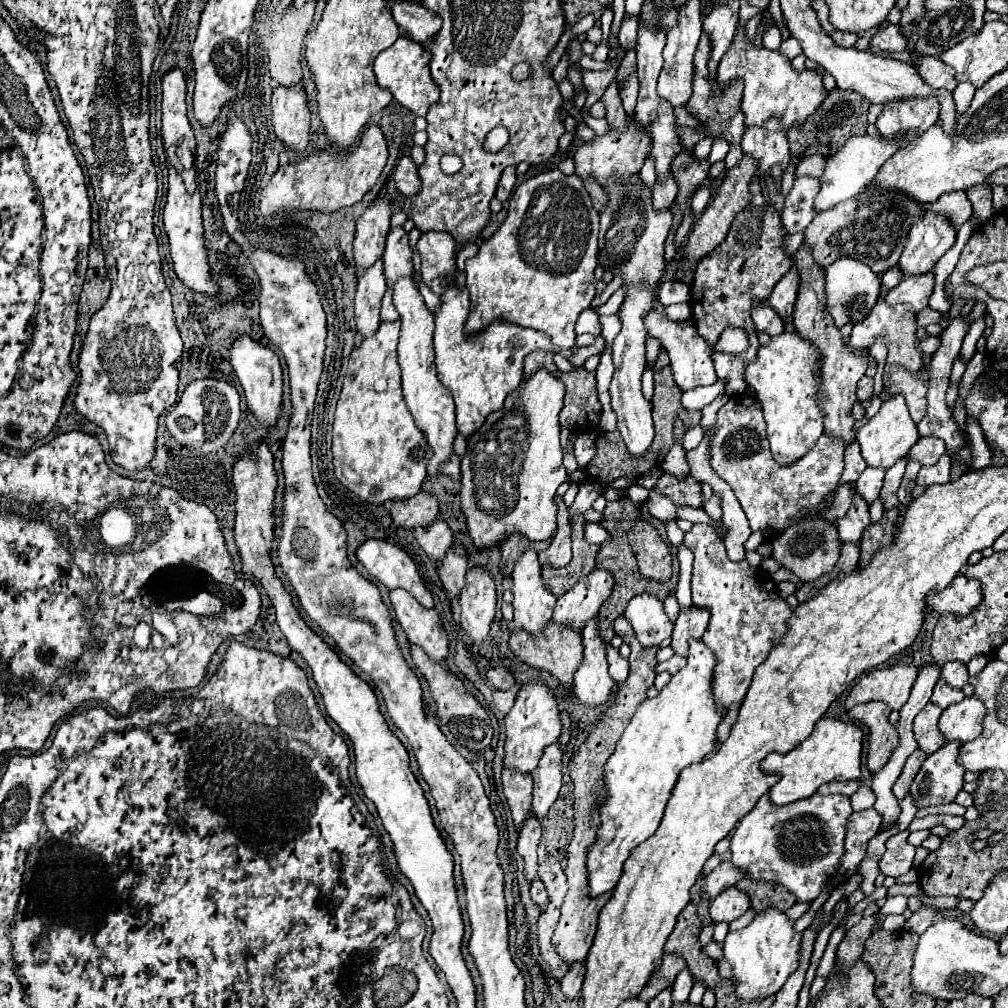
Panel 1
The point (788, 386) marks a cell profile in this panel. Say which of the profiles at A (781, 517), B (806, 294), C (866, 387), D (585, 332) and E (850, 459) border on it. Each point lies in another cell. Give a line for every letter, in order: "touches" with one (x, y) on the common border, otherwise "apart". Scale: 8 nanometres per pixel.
A: touches (769, 443)
B: touches (818, 376)
C: apart
D: apart
E: apart

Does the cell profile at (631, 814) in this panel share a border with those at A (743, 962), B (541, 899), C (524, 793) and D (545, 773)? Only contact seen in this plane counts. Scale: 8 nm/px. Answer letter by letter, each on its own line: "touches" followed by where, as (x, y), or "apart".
A: apart
B: apart
C: apart
D: apart

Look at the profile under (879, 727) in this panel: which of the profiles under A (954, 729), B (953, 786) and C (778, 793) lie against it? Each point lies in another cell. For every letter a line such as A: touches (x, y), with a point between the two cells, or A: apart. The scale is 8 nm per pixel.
A: apart
B: apart
C: touches (856, 723)

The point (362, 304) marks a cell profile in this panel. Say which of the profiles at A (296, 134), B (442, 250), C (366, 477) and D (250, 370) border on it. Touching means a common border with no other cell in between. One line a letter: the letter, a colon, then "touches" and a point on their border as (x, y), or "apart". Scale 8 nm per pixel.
A: apart
B: apart
C: touches (372, 334)
D: apart

